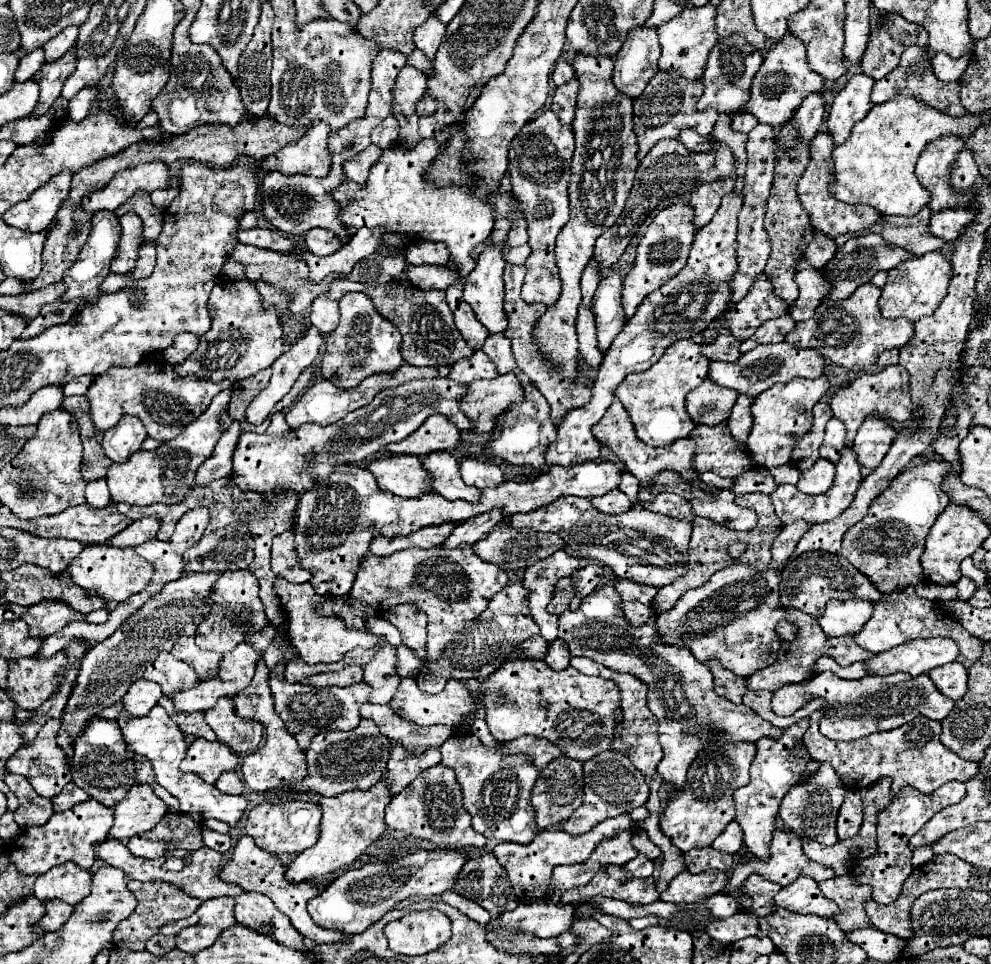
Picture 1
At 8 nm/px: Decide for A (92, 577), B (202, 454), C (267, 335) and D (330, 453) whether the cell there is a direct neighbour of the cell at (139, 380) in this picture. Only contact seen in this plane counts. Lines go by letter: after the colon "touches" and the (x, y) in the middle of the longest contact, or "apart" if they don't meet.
A: apart
B: touches (197, 418)
C: touches (198, 378)
D: apart

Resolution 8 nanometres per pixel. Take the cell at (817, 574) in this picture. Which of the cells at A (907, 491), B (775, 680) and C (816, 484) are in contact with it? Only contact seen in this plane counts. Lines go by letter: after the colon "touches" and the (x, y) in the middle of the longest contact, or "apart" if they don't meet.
A: touches (861, 572)
B: touches (802, 611)
C: apart

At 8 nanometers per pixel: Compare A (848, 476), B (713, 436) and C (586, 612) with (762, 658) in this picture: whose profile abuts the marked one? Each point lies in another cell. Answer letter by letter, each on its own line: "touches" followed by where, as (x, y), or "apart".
A: touches (800, 519)
B: apart
C: touches (676, 645)

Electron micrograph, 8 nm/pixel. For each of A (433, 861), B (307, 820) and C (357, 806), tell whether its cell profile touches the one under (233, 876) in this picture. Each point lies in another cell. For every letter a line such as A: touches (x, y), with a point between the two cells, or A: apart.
A: touches (317, 923)
B: touches (260, 847)
C: touches (293, 882)

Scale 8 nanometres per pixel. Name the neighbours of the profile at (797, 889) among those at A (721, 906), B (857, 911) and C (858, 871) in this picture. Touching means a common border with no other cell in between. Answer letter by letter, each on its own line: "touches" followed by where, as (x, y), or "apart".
A: apart
B: touches (829, 899)
C: apart

